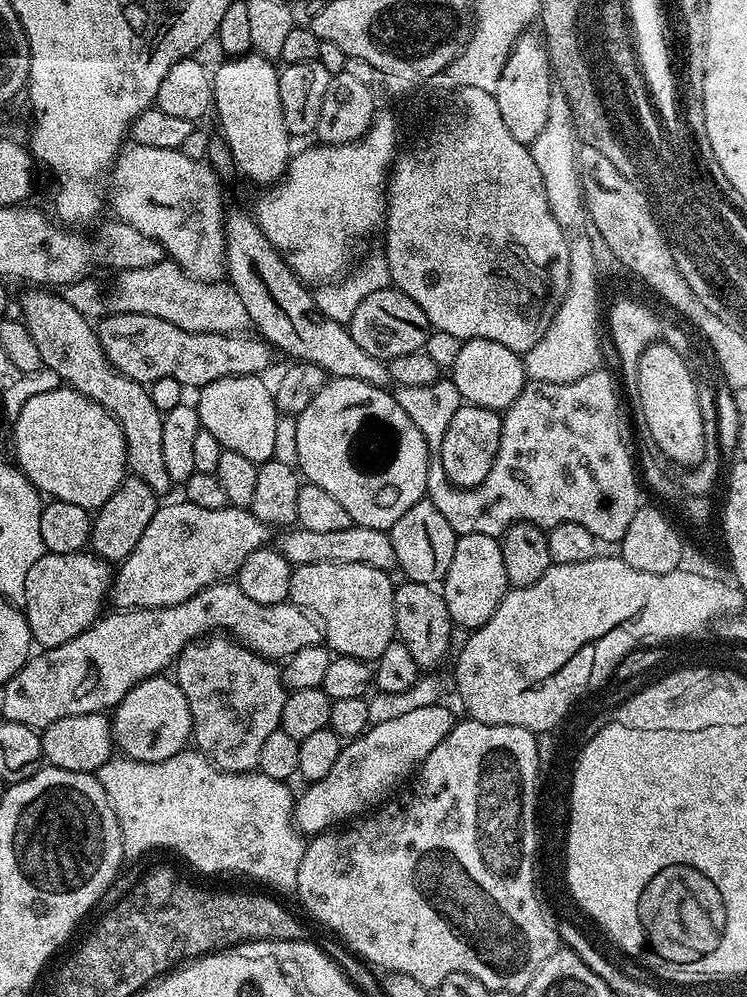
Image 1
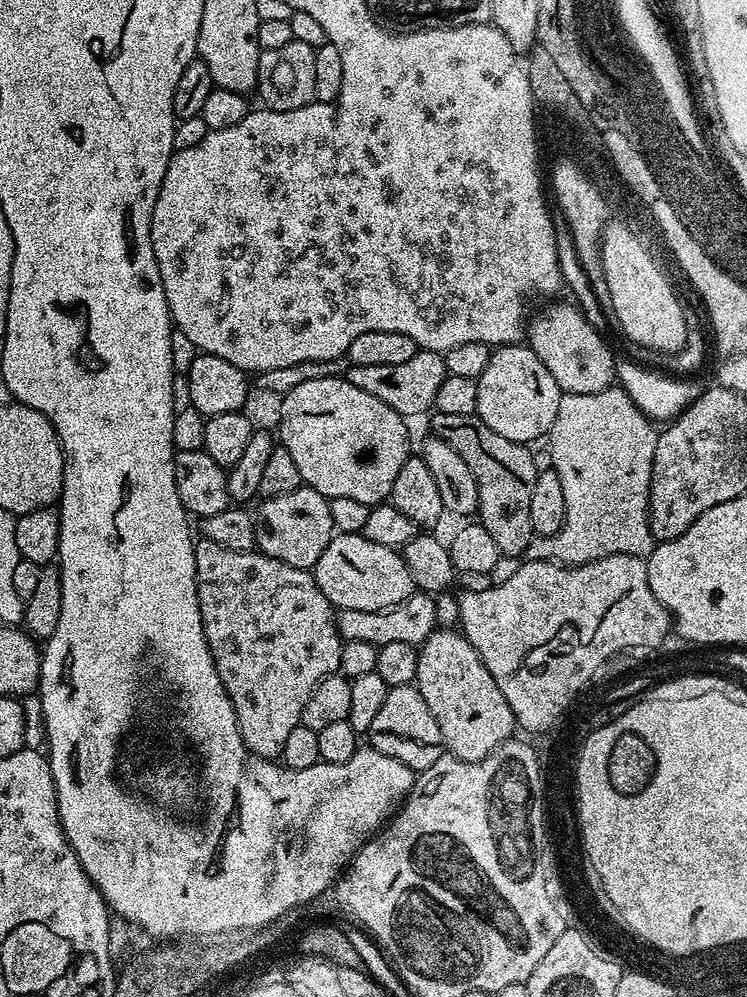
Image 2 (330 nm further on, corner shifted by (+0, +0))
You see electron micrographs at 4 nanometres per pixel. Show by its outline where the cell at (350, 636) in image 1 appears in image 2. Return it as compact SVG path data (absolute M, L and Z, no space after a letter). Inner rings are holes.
M358 532L333 535L326 550L322 550L322 558L318 558L314 575L318 590L326 594L336 610L345 608L377 612L383 608L392 608L414 591L410 570L403 555L390 546L378 546L378 542L370 542Z

